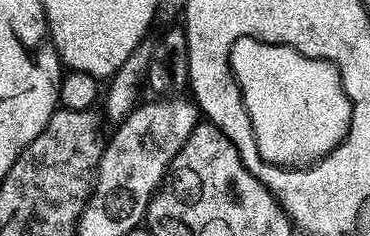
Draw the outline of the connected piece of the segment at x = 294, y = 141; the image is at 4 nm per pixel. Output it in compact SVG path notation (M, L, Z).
M243 36L231 47L229 65L240 89L243 105L250 115L259 154L267 162L292 167L297 163L319 161L348 134L352 105L349 104L348 96L344 93L335 65L330 62L302 55L291 49L289 45Z

